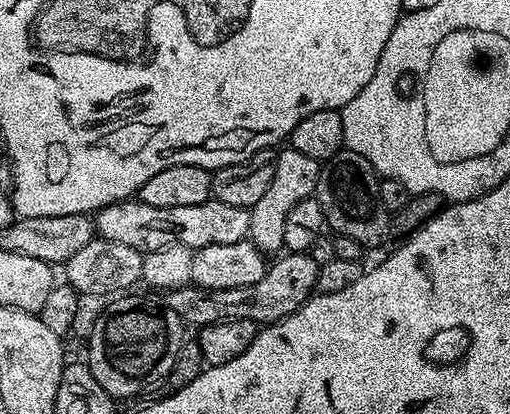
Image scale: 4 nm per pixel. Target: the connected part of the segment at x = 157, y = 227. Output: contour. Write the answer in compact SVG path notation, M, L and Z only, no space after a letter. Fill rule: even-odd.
M128 199L98 210L93 220L100 238L123 243L144 255L173 243L181 243L194 250L217 243L237 243L248 240L251 231L250 209L229 207L229 203L214 199L197 203L197 207L149 207L149 203L144 201Z

